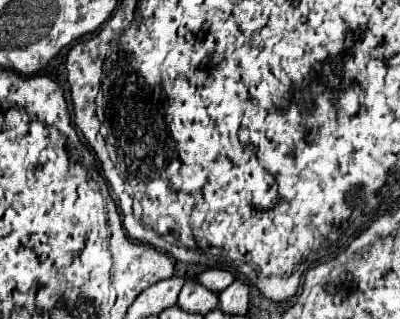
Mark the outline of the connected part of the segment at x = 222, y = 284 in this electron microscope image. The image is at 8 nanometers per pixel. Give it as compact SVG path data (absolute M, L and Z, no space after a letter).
M208 269L204 273L200 273L196 277L204 287L212 289L212 291L224 291L228 285L232 285L234 281L234 275L230 271L224 271L224 269Z

